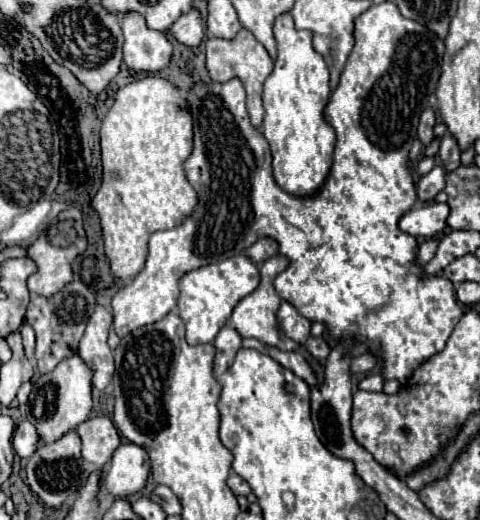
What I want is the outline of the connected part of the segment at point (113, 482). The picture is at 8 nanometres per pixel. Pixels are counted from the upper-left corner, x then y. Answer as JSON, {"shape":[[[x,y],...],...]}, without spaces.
{"shape":[[[121,444],[113,458],[111,470],[105,476],[105,486],[115,496],[139,492],[149,476],[149,454],[139,444]]]}

